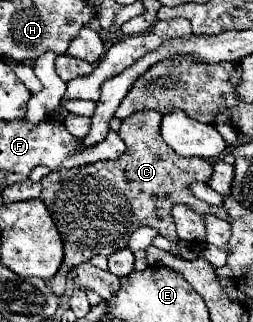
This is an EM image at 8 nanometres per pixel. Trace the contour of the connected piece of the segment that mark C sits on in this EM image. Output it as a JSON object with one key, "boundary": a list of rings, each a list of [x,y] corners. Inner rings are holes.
{"boundary":[[[144,109],[126,117],[118,135],[128,145],[128,151],[114,161],[96,161],[84,167],[52,171],[42,177],[40,199],[48,207],[60,235],[64,241],[66,255],[88,261],[92,255],[112,255],[124,249],[128,237],[140,225],[150,225],[168,241],[178,241],[176,227],[170,209],[176,203],[186,203],[196,213],[216,213],[228,219],[224,207],[210,207],[208,203],[196,199],[190,191],[192,181],[208,181],[212,177],[212,165],[200,157],[180,157],[176,155],[160,137],[162,113]]]}

